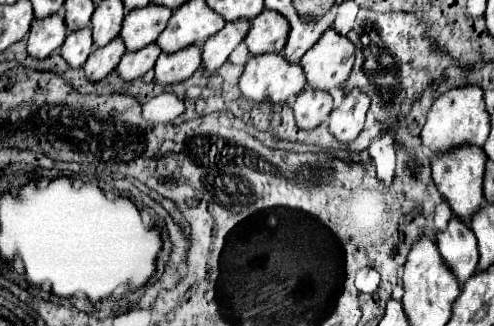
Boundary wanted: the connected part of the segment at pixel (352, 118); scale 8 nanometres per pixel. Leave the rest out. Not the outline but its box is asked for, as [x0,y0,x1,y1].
[328,90,370,144]

